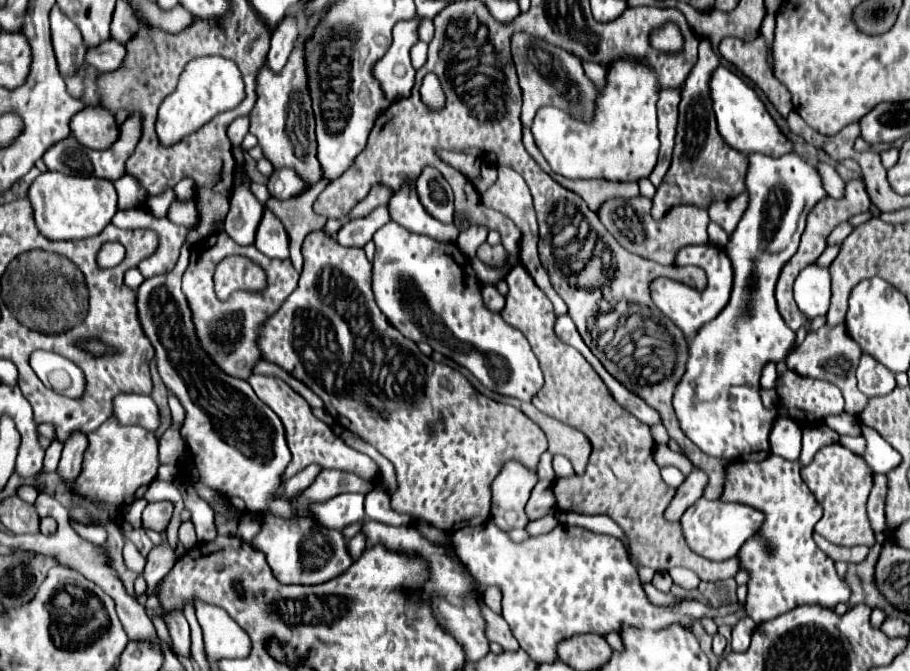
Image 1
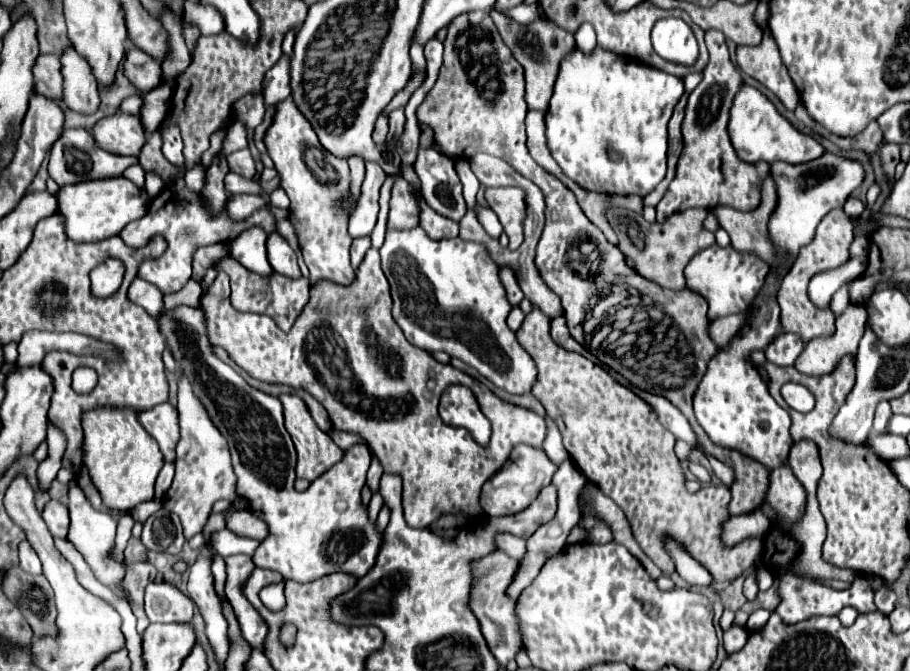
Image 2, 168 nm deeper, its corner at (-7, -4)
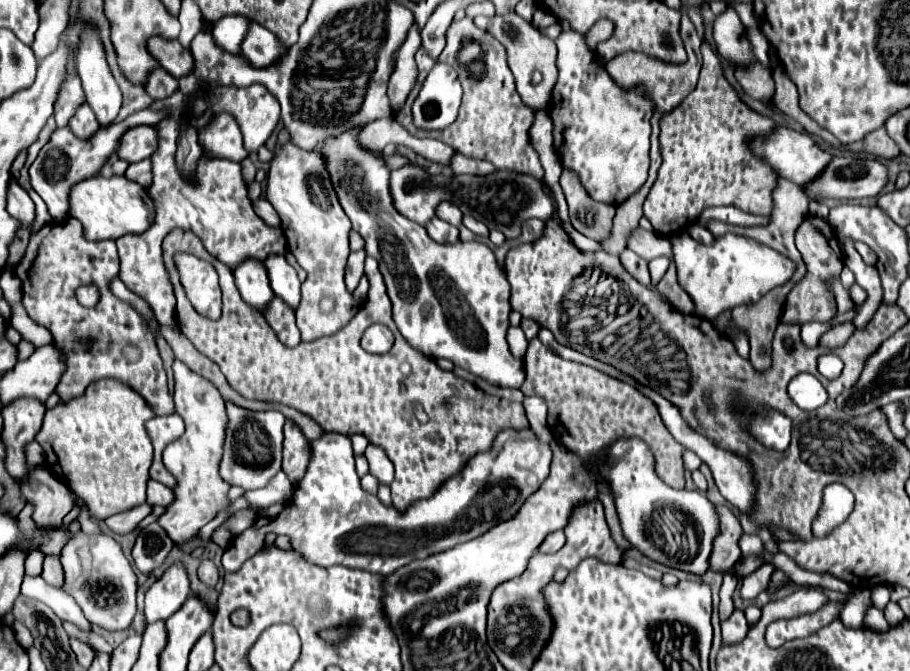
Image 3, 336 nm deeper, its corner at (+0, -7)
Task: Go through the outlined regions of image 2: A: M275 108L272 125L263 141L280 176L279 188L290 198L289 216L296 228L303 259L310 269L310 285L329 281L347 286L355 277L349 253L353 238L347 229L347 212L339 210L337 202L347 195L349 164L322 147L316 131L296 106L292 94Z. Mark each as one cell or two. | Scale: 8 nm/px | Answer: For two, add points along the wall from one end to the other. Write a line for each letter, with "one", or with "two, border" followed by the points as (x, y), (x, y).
A: one

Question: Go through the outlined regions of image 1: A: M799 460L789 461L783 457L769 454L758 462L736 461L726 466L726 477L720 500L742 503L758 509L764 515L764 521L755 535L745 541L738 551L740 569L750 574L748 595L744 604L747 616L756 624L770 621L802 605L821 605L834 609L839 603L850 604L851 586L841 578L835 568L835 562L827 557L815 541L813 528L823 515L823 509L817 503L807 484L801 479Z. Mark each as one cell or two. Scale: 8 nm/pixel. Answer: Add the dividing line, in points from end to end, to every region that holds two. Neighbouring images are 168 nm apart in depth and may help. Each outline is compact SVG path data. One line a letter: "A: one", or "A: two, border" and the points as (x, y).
A: one

